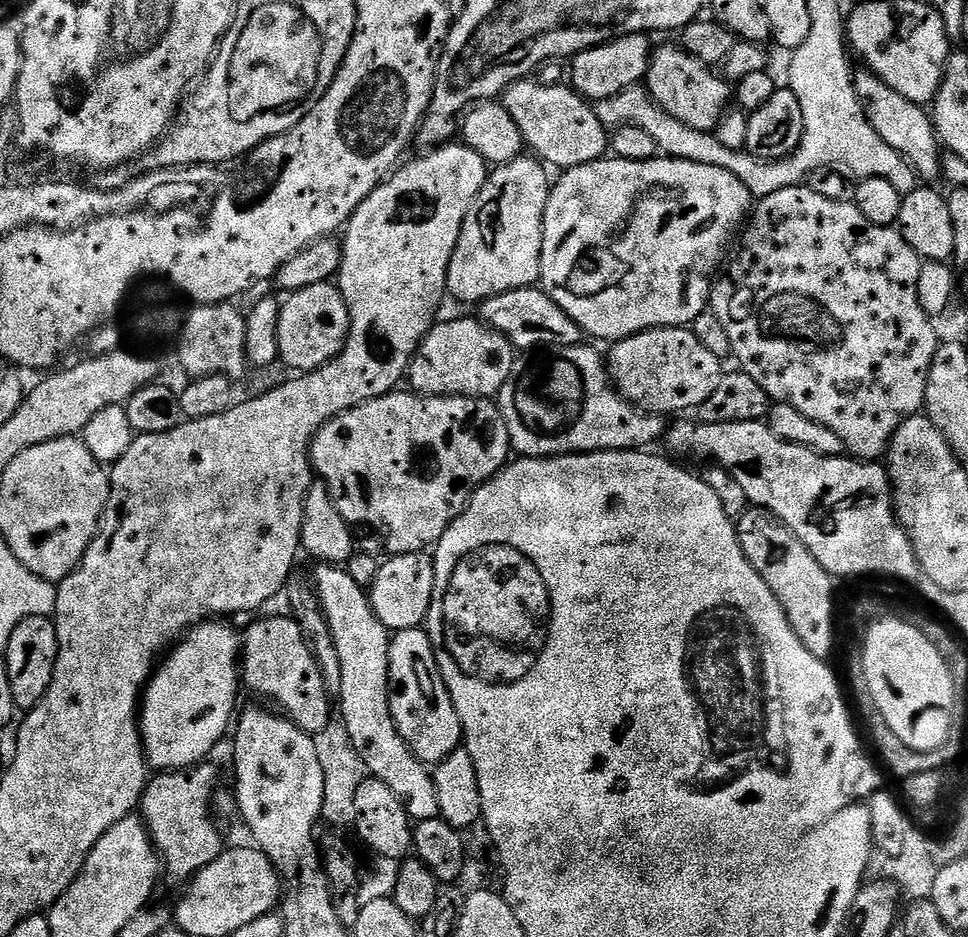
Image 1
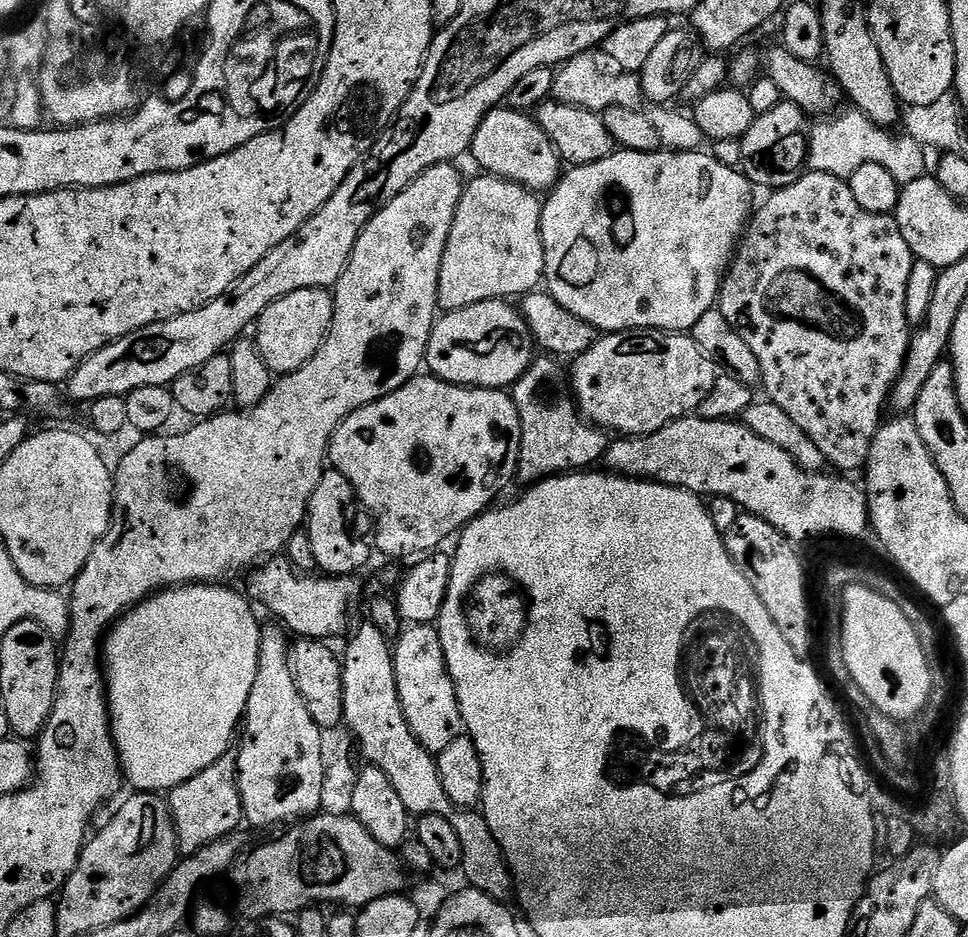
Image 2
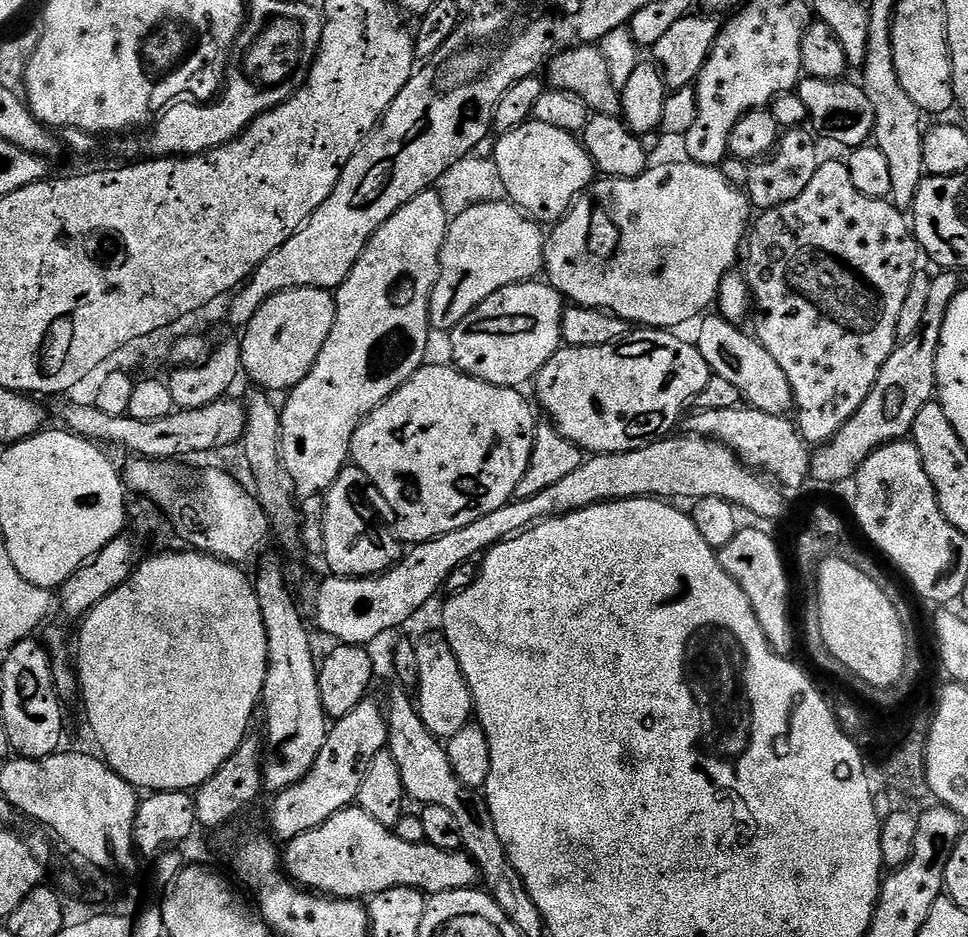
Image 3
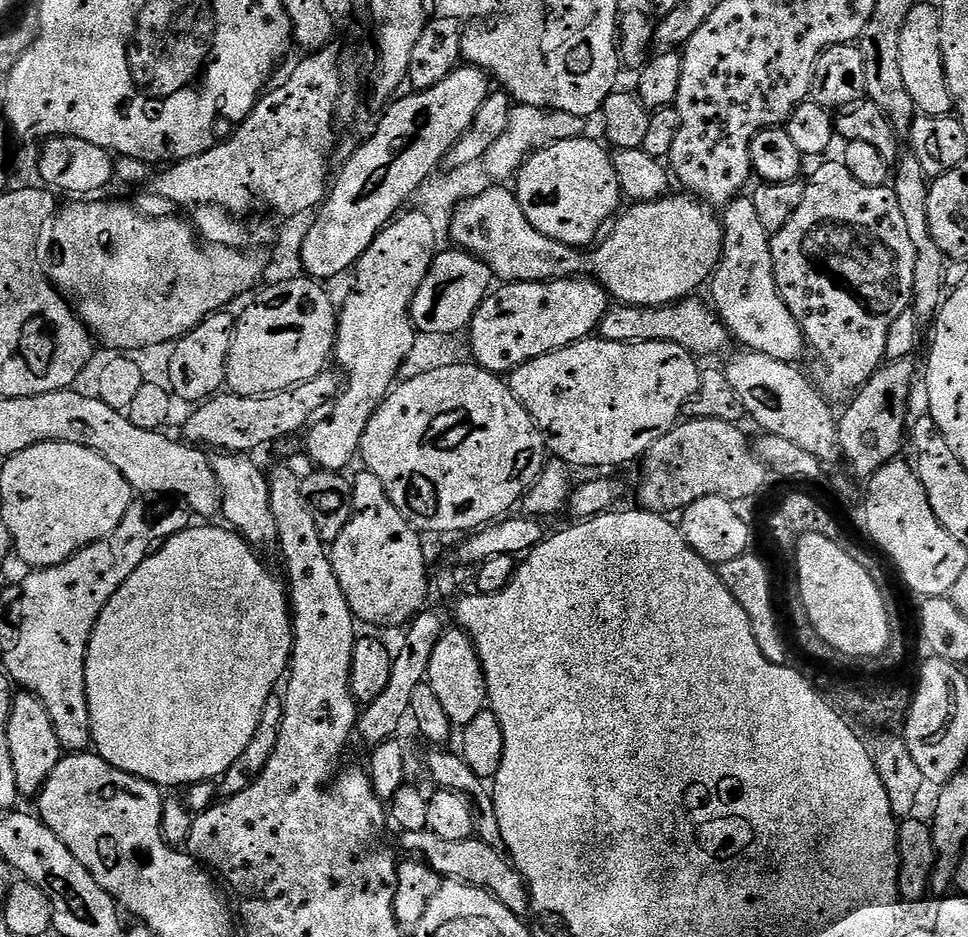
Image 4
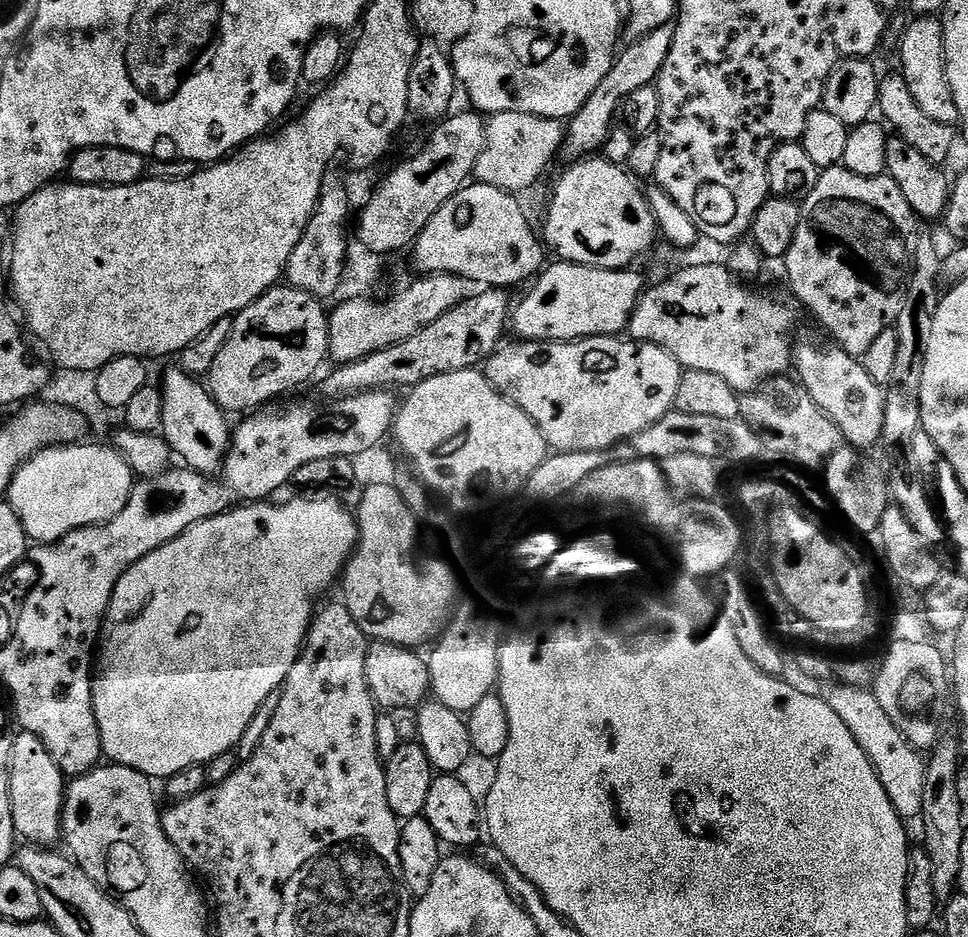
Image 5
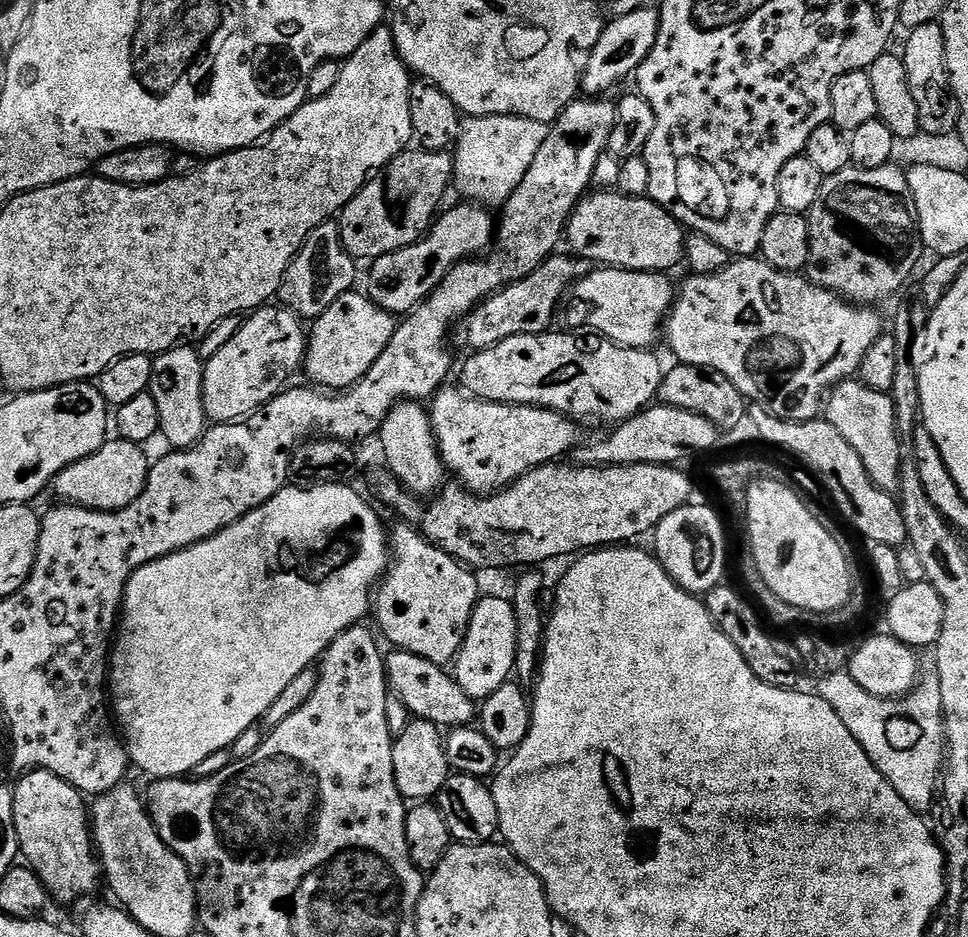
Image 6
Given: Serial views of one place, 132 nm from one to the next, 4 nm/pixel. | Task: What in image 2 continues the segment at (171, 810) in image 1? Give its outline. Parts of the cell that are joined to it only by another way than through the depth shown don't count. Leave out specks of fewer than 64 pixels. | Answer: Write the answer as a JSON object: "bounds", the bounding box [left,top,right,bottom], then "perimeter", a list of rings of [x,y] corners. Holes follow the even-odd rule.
{"bounds":[167,750,245,854],"perimeter":[[[229,750],[214,762],[214,766],[206,766],[202,774],[194,774],[194,778],[182,782],[182,786],[173,788],[167,801],[172,809],[176,842],[181,853],[194,854],[202,850],[202,846],[210,846],[210,842],[237,831],[245,819],[238,786],[236,752]]]}

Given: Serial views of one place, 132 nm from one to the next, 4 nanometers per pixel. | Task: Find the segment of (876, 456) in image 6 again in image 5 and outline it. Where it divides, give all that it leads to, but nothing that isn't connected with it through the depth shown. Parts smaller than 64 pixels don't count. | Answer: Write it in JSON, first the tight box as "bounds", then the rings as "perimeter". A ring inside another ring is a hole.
{"bounds":[794,344,884,450],"perimeter":[[[799,344],[794,348],[794,373],[804,383],[803,395],[822,410],[838,426],[838,430],[846,438],[846,442],[857,450],[872,448],[881,443],[882,418],[884,417],[884,388],[866,374],[863,363],[857,357],[846,354],[841,348],[829,346],[823,348],[820,344]]]}

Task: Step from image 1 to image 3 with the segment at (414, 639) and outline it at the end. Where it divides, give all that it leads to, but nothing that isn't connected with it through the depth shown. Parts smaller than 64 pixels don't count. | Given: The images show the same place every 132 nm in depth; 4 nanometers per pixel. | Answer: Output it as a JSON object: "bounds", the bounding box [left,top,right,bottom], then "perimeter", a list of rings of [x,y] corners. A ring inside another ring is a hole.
{"bounds":[414,631,474,742],"perimeter":[[[439,631],[424,636],[415,641],[418,656],[419,687],[415,689],[414,696],[418,701],[420,717],[430,730],[430,734],[441,742],[448,741],[458,730],[462,730],[470,723],[474,716],[474,705],[472,703],[472,691],[458,666],[458,658],[454,650],[448,644]]]}

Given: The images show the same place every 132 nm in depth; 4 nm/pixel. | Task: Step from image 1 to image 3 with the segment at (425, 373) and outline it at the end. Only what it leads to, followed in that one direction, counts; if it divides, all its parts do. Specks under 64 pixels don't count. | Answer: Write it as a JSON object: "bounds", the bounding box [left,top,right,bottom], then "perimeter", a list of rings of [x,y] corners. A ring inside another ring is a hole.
{"bounds":[451,282,565,389],"perimeter":[[[525,282],[511,284],[486,298],[458,326],[452,329],[452,360],[451,363],[468,376],[476,380],[484,380],[494,386],[519,389],[533,379],[537,372],[546,366],[548,359],[559,352],[562,347],[560,327],[564,321],[565,297],[561,296],[547,282]]]}

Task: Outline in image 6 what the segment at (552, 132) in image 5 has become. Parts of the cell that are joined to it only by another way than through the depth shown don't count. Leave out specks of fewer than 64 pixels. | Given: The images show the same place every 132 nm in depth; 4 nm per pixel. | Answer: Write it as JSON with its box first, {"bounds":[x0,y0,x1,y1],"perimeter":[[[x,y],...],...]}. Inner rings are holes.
{"bounds":[452,116,549,209],"perimeter":[[[474,116],[463,121],[454,145],[452,179],[465,201],[499,209],[522,186],[526,170],[546,142],[549,125],[525,116]]]}

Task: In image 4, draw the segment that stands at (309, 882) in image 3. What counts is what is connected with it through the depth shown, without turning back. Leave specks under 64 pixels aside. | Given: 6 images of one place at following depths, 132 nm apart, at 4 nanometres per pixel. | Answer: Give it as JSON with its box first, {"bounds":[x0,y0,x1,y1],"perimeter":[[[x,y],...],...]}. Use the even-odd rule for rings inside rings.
{"bounds":[399,832,533,917],"perimeter":[[[405,832],[399,837],[405,853],[415,854],[437,872],[444,880],[459,880],[461,884],[469,884],[475,888],[483,888],[491,892],[515,916],[527,917],[528,908],[533,907],[532,897],[524,875],[516,869],[516,865],[500,848],[490,846],[478,838],[462,842],[446,842],[446,838],[438,838],[438,834],[429,832]]]}

